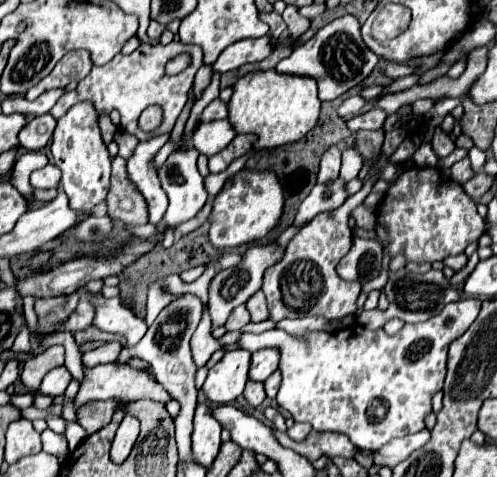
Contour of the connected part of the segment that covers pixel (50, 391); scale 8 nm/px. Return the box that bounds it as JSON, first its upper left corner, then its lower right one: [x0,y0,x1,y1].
[39,367,71,397]

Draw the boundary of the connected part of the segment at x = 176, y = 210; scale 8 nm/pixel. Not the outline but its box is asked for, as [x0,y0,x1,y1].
[159,147,207,227]

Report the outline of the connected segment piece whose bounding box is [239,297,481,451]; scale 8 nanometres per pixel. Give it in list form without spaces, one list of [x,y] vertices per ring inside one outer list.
[[[461,299],[459,303],[449,303],[439,315],[435,315],[435,319],[429,319],[429,321],[423,321],[423,323],[405,323],[395,335],[387,335],[383,329],[377,329],[377,331],[371,331],[371,329],[365,329],[361,325],[349,325],[349,327],[343,327],[335,333],[311,333],[307,335],[307,339],[295,339],[291,337],[289,333],[281,331],[281,329],[271,329],[271,331],[265,331],[261,335],[253,335],[253,333],[243,333],[241,335],[241,341],[239,341],[239,347],[247,349],[247,351],[259,351],[259,349],[277,349],[279,355],[281,355],[281,361],[279,361],[279,371],[283,375],[283,383],[281,383],[281,389],[277,393],[277,403],[281,409],[289,411],[291,417],[295,421],[305,421],[305,423],[311,423],[315,431],[339,431],[339,433],[345,433],[359,449],[369,449],[369,451],[377,451],[379,447],[383,447],[385,443],[389,443],[391,439],[395,437],[405,437],[405,435],[411,435],[411,433],[417,433],[425,427],[423,419],[427,413],[431,413],[431,397],[443,389],[443,381],[445,381],[445,371],[447,371],[447,351],[449,351],[449,345],[451,341],[455,341],[459,335],[463,335],[469,325],[475,321],[475,317],[479,315],[479,307],[481,307],[481,301],[479,299]]]

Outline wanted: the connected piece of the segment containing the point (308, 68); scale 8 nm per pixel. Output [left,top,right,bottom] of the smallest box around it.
[275,15,379,101]

